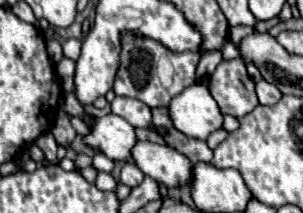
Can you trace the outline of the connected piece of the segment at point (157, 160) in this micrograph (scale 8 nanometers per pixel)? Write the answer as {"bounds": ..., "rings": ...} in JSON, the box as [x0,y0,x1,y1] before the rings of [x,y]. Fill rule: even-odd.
{"bounds":[132,142,192,188],"rings":[[[138,142],[132,158],[146,176],[166,188],[182,188],[192,180],[192,162],[168,144]]]}

